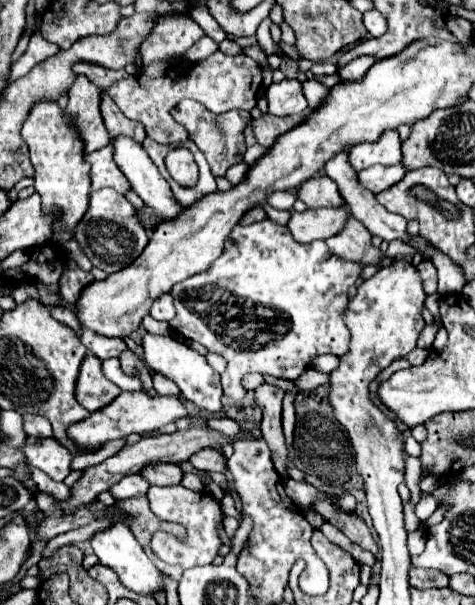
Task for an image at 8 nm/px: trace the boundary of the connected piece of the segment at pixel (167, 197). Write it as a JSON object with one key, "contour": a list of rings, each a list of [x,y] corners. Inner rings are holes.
{"contour":[[[117,138],[113,146],[115,162],[131,182],[131,188],[139,194],[139,198],[155,210],[161,222],[175,220],[183,212],[183,206],[177,204],[171,186],[159,174],[157,166],[149,162],[143,146],[133,142],[131,138]]]}

